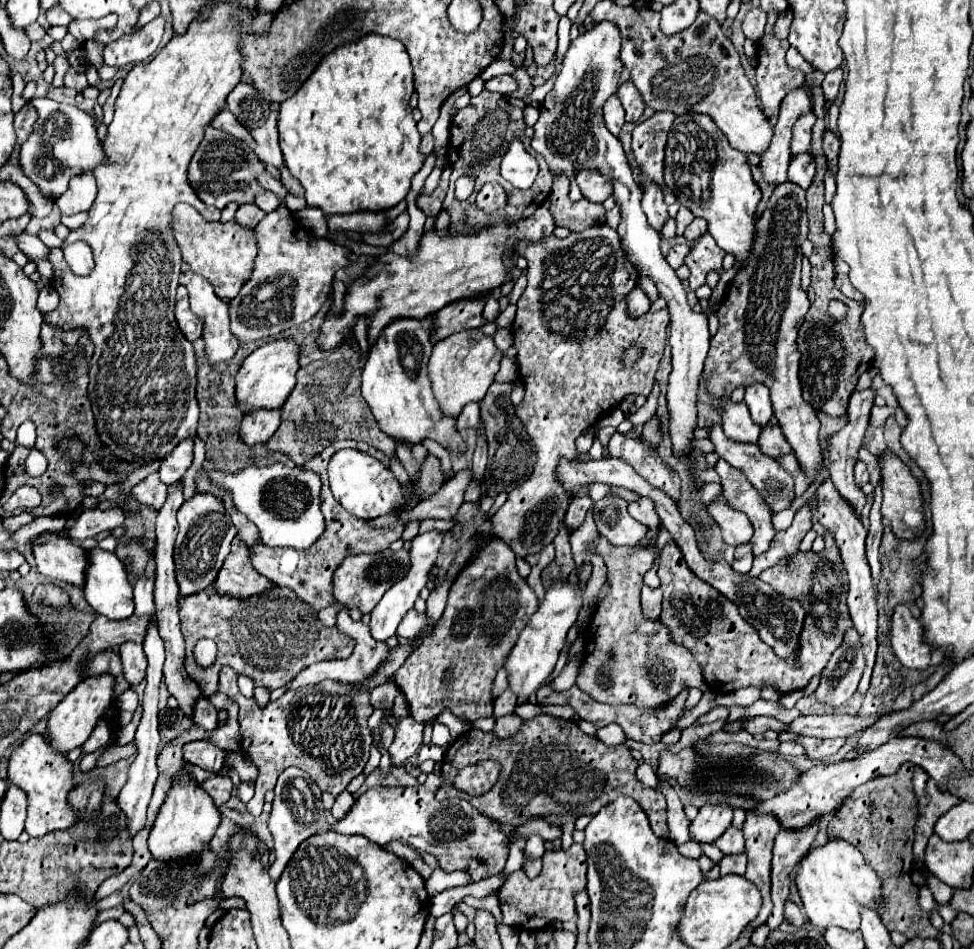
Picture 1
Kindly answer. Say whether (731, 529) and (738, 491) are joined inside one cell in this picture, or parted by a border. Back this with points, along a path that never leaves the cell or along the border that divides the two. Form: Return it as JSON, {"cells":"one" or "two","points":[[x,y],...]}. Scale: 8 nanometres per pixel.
{"cells":"two","points":[[721,495],[723,495],[723,499],[726,500],[730,508],[743,512],[743,515],[746,515],[747,519],[751,520],[753,526],[751,542]]}

